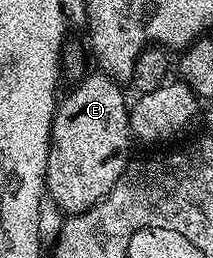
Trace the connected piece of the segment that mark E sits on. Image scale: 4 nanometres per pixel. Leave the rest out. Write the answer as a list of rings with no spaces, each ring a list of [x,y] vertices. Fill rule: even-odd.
[[[103,71],[79,78],[68,94],[59,98],[52,117],[52,143],[44,187],[55,208],[64,215],[94,207],[118,183],[127,167],[134,138],[129,121],[130,101],[124,98],[121,82]]]

